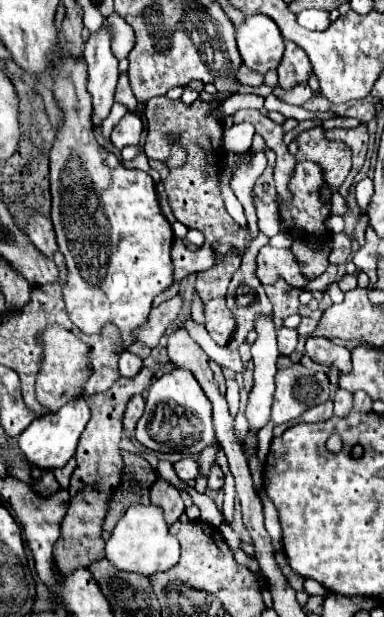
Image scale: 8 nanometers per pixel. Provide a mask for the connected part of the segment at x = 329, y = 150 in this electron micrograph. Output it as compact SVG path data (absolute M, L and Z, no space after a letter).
M322 126L306 130L298 136L298 152L295 159L298 162L312 160L324 166L324 176L332 190L331 215L342 216L348 210L345 199L338 194L338 188L346 180L352 168L350 158L352 158L352 150L344 142L326 140Z

